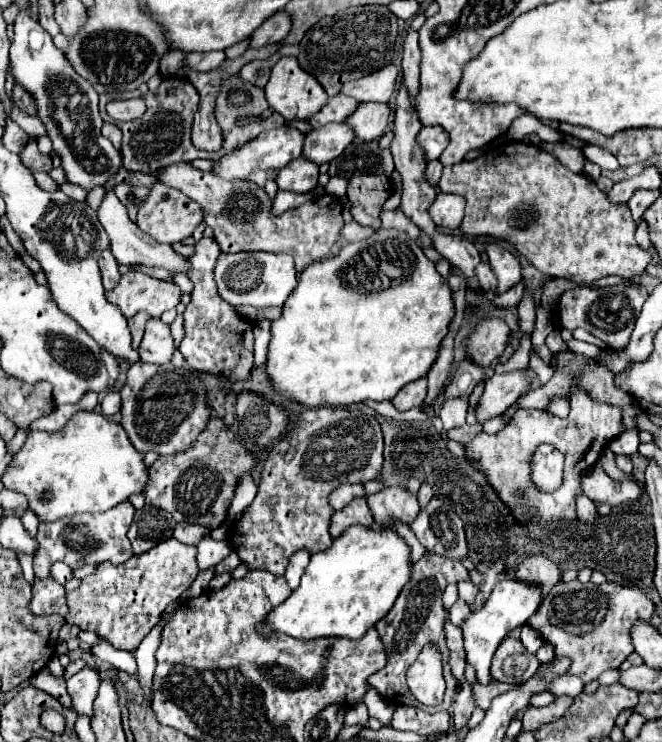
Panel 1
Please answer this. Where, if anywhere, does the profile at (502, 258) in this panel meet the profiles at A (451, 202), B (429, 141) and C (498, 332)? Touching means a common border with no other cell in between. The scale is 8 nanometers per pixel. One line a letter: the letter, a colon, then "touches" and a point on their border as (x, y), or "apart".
A: apart
B: apart
C: apart

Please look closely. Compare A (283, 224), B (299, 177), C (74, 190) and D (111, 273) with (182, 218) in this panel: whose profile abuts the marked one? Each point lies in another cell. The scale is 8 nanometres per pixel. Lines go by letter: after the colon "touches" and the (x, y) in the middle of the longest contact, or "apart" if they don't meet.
A: touches (186, 195)
B: apart
C: apart
D: apart

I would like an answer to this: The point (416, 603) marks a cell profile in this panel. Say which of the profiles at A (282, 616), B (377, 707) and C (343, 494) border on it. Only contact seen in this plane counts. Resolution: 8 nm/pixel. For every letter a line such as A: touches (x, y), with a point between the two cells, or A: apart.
A: touches (397, 595)
B: touches (382, 695)
C: apart

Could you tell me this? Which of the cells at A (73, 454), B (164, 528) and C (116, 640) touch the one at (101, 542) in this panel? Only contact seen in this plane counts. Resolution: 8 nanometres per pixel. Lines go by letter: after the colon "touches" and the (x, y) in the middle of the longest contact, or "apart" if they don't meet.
A: touches (85, 512)
B: touches (127, 531)
C: touches (115, 563)

